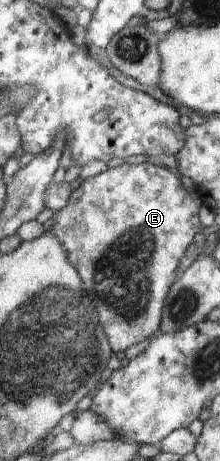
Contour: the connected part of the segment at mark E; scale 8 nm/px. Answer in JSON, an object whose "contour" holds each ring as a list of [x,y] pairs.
{"contour":[[[124,163],[122,166],[115,168],[107,168],[100,174],[84,179],[82,184],[72,191],[68,204],[56,212],[54,219],[48,225],[55,237],[59,238],[61,246],[65,248],[65,252],[72,266],[76,267],[78,274],[83,282],[83,287],[89,292],[91,301],[95,304],[97,313],[104,332],[106,333],[109,345],[113,352],[118,352],[130,348],[133,344],[138,344],[146,338],[152,338],[161,326],[161,312],[166,298],[169,294],[170,287],[180,278],[177,272],[180,260],[184,256],[186,249],[190,246],[192,239],[198,231],[202,230],[201,222],[199,221],[199,208],[203,204],[199,195],[194,192],[190,193],[180,183],[179,174],[164,164],[155,165],[153,163],[129,164]]]}

